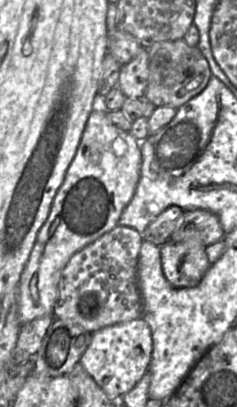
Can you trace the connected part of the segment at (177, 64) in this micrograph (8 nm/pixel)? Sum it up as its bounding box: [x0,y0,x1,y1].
[144,39,212,108]

